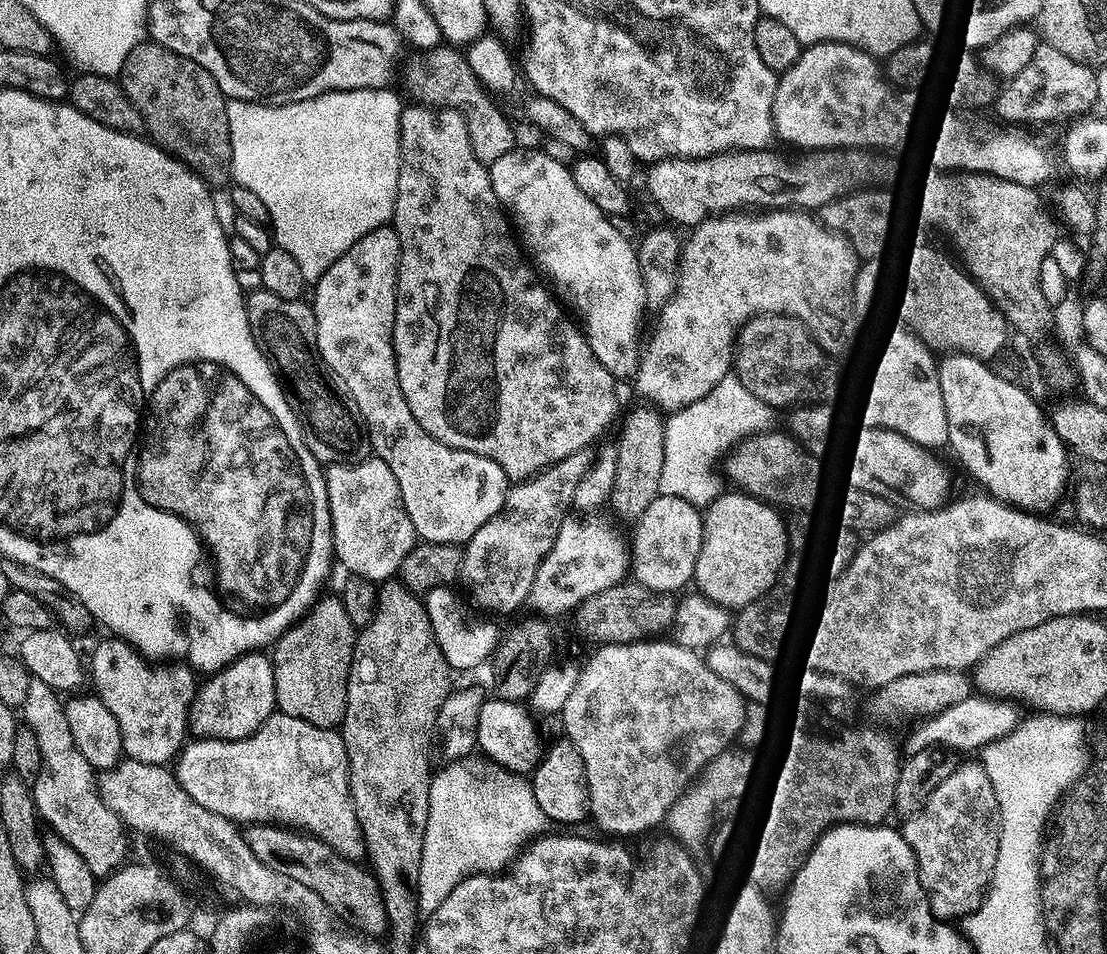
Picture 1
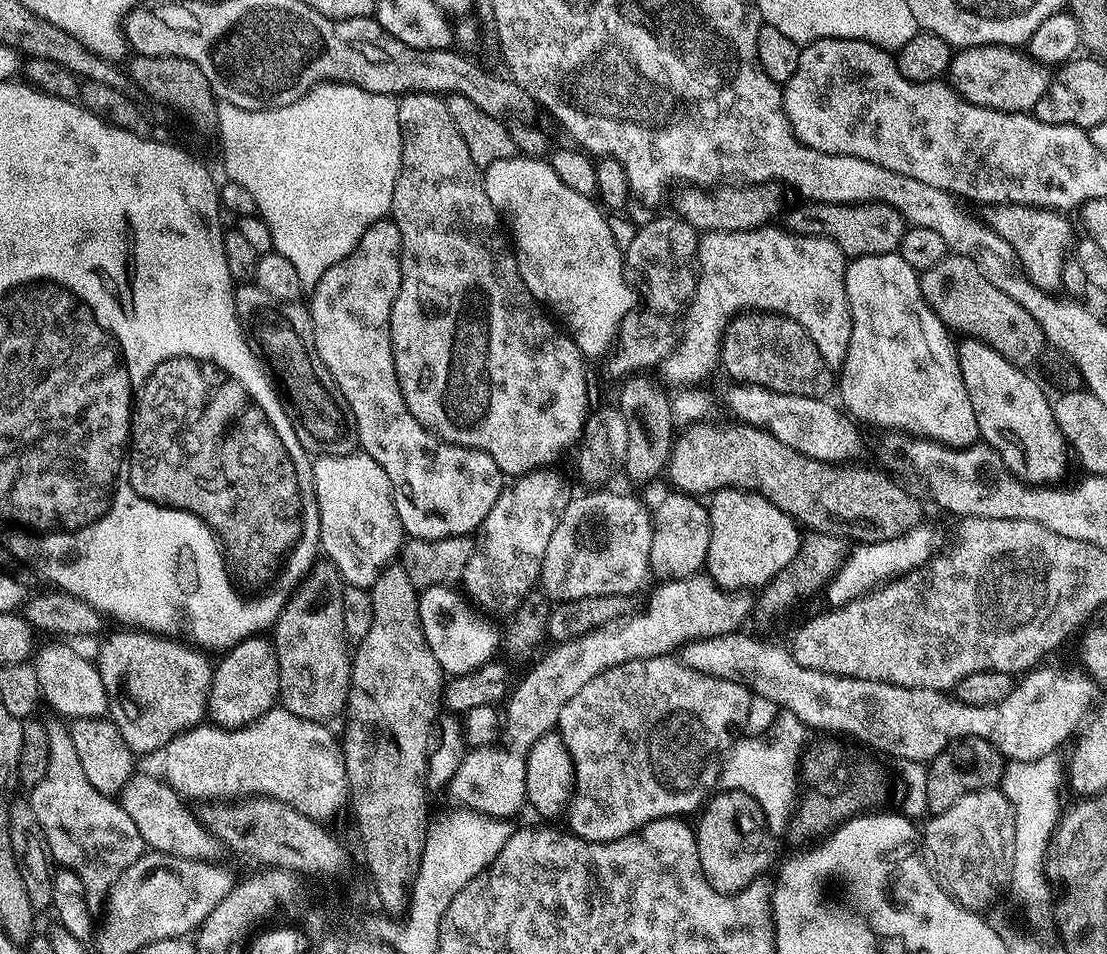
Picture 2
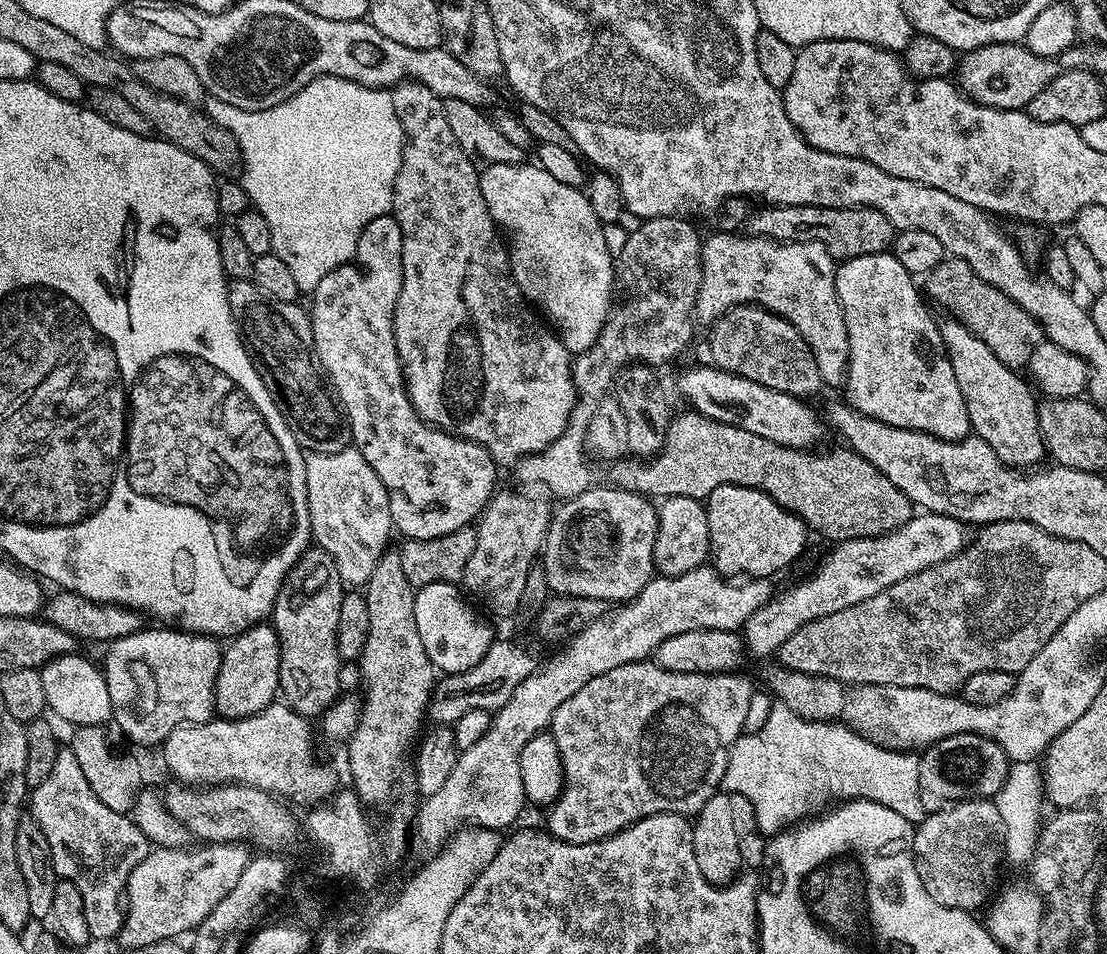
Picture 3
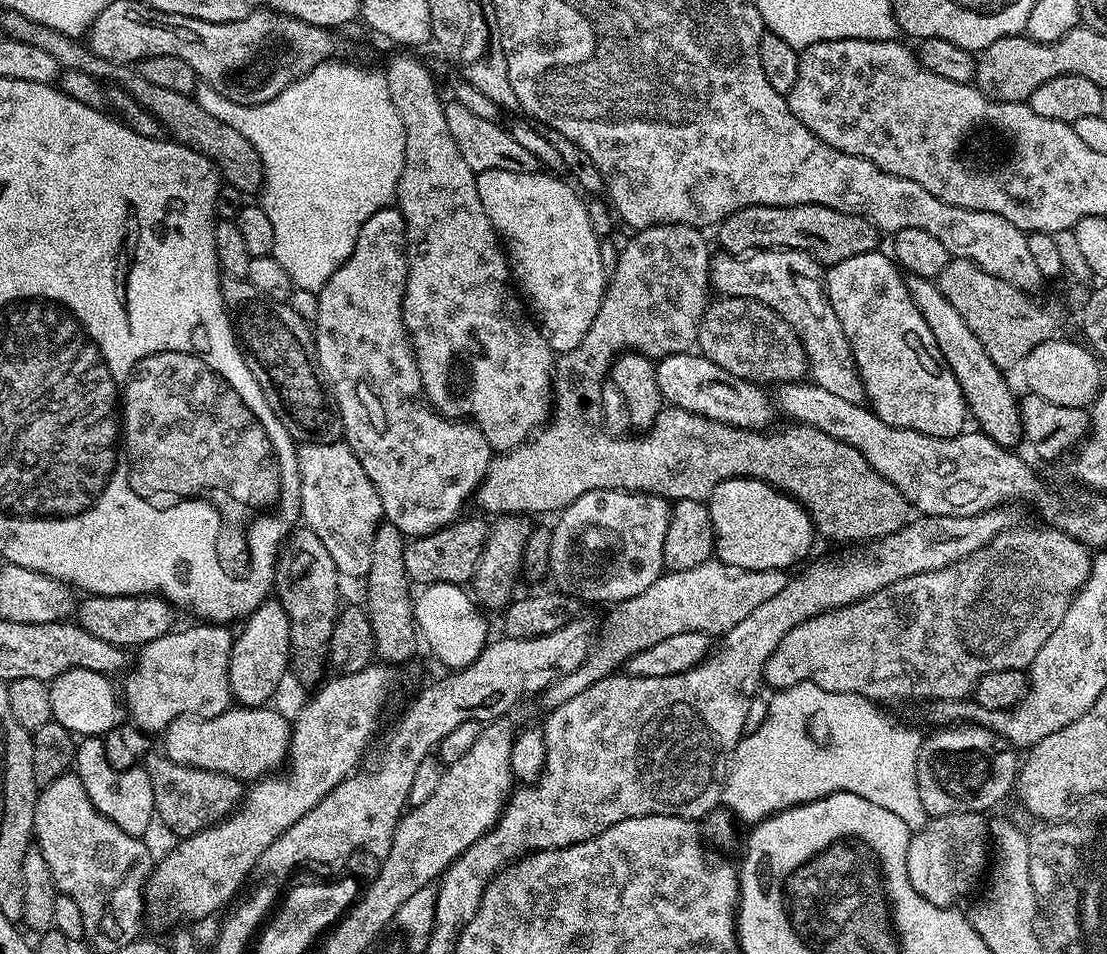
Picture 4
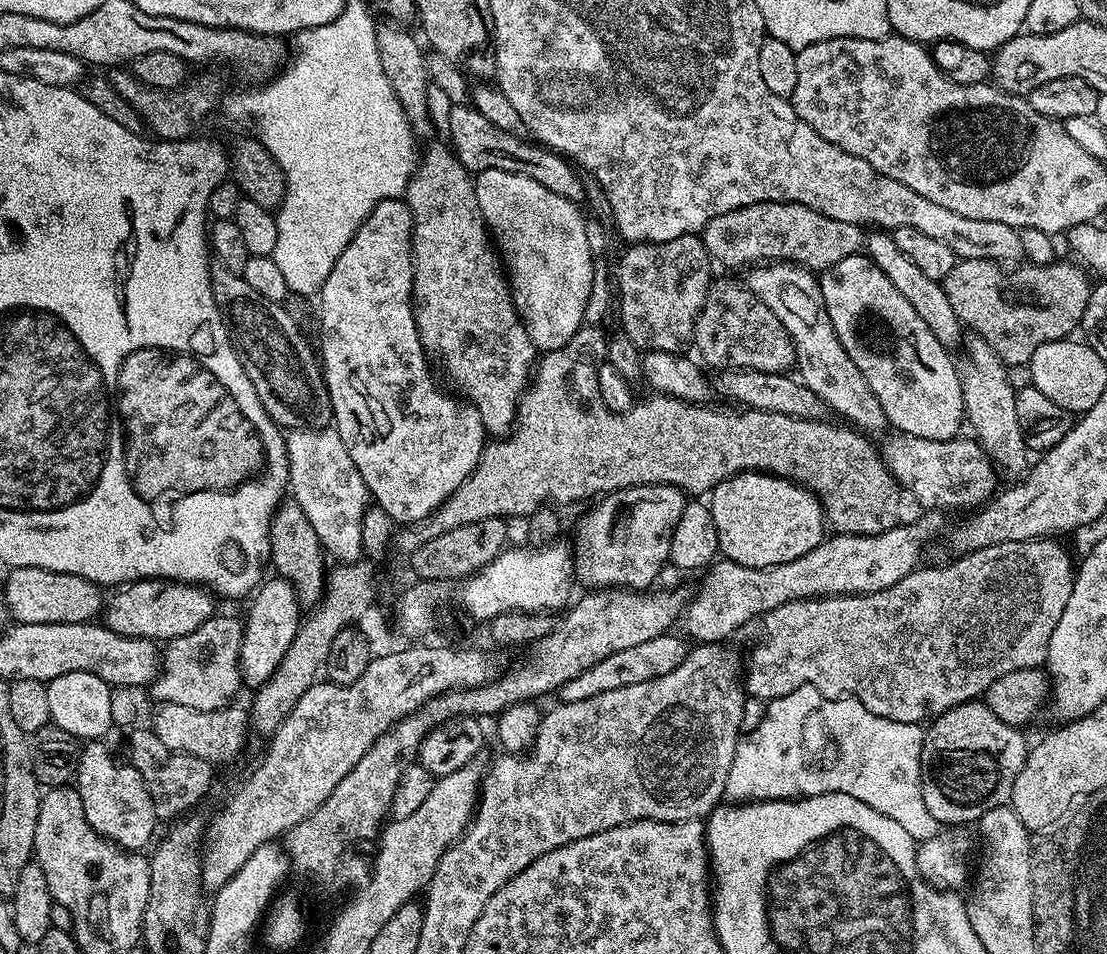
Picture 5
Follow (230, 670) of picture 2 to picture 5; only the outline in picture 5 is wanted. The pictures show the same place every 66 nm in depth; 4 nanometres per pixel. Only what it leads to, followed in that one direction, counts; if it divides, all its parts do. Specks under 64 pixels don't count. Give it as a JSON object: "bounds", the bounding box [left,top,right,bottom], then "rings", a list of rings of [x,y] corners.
{"bounds":[240,575,302,690],"rings":[[[277,575],[271,579],[265,579],[255,589],[254,595],[247,601],[248,617],[243,617],[242,620],[244,633],[240,647],[240,678],[252,690],[271,680],[282,658],[286,658],[286,650],[290,650],[290,642],[294,642],[302,619],[302,606],[298,602],[294,586],[289,580],[283,580]]]}

